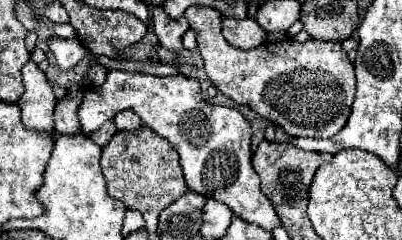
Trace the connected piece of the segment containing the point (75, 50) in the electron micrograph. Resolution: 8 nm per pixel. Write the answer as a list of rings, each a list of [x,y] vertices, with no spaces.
[[[54,37],[51,38],[51,41],[47,41],[47,45],[49,45],[49,49],[53,51],[53,55],[55,55],[55,59],[57,59],[57,65],[59,65],[61,69],[71,69],[71,67],[77,65],[81,59],[89,59],[89,57],[91,57],[89,49],[85,49],[85,47],[79,43],[77,37],[67,39],[67,41]]]

